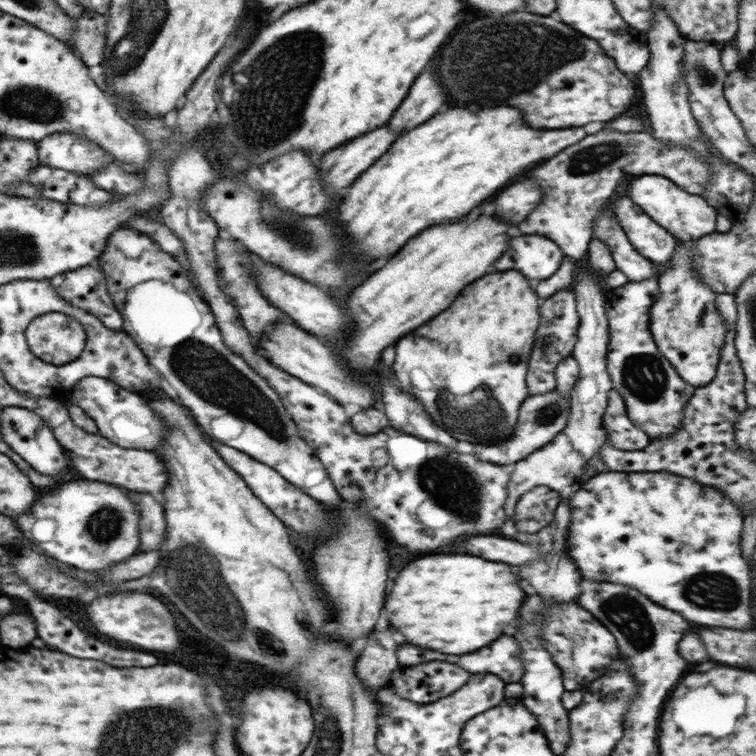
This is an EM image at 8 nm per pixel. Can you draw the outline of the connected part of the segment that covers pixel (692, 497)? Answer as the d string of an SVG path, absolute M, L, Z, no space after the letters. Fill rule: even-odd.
M606 472L588 479L582 488L570 497L572 523L568 529L568 547L570 558L580 570L582 578L590 578L594 582L614 582L624 584L638 590L644 596L650 596L654 604L666 606L668 610L680 612L686 620L700 626L722 626L722 628L750 628L752 612L750 612L750 570L751 562L742 555L741 540L744 517L742 512L722 490L714 486L702 486L683 476L668 474L668 472Z

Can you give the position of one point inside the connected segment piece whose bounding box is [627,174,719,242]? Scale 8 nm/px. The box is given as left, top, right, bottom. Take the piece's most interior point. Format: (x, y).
(688, 217)

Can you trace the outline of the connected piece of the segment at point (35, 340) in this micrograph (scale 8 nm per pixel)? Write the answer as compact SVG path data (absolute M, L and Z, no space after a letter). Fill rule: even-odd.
M60 312L36 318L29 325L26 337L33 353L53 365L72 362L86 346L82 323Z

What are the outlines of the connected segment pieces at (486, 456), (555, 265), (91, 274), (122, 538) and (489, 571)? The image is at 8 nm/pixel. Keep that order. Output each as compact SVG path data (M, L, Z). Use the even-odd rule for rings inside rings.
M546 392L544 394L529 395L522 402L518 410L518 424L512 432L510 440L504 440L502 444L496 446L476 446L474 454L478 454L478 459L484 462L492 462L499 465L509 465L521 460L526 456L540 450L545 444L552 442L557 434L566 428L568 416L570 416L570 396L562 392Z
M518 236L498 262L496 270L518 270L530 280L546 280L560 268L562 250L542 236Z
M86 265L48 279L58 295L101 318L104 326L124 330L125 319L106 289L106 277L100 265Z
M68 482L38 498L33 510L12 518L26 539L44 554L79 570L108 570L138 553L140 513L124 488L102 482Z
M468 554L426 556L408 564L394 580L392 594L386 598L386 612L390 624L408 636L408 642L446 654L468 654L500 638L504 628L518 620L524 598L526 592L520 588L520 578L510 570L508 564L490 562Z

